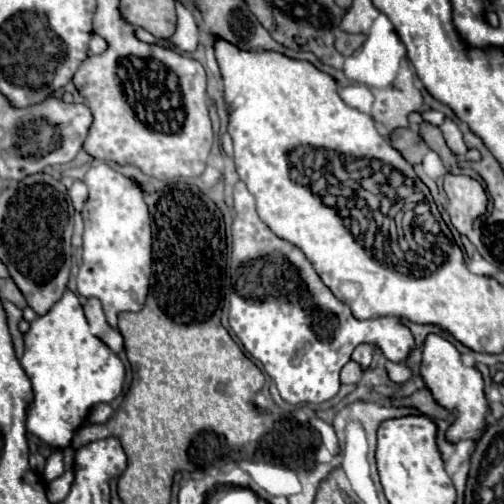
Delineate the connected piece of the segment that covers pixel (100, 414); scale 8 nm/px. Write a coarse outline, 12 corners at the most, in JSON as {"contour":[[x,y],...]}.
{"contour":[[109,404],[93,406],[89,412],[91,424],[103,424],[111,418]]}

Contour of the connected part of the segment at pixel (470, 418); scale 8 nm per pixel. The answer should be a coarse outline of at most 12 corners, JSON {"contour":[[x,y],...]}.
{"contour":[[439,334],[423,346],[421,378],[451,412],[445,438],[479,442],[489,406],[483,378]]}

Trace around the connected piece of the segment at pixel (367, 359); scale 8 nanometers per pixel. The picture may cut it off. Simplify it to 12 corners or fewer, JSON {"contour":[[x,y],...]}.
{"contour":[[359,344],[351,358],[367,368],[371,364],[373,346]]}

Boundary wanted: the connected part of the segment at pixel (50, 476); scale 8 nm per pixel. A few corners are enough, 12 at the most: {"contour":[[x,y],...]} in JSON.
{"contour":[[61,450],[53,452],[47,460],[43,480],[51,480],[63,474]]}

